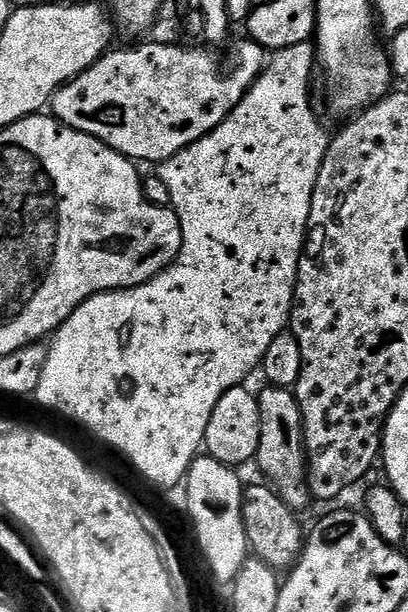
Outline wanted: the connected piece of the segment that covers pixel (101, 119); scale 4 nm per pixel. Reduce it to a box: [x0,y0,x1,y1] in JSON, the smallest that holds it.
[50,39,269,163]

